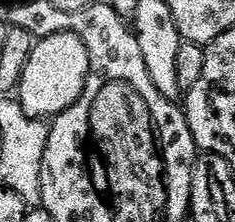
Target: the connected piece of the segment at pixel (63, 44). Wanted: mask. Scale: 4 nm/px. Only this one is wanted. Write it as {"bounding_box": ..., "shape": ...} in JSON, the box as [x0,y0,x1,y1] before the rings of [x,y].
{"bounding_box":[17,32,90,120],"shape":[[[75,32],[36,39],[35,49],[29,54],[29,62],[25,62],[17,89],[18,107],[34,120],[60,116],[77,102],[77,98],[81,98],[90,72],[89,50],[85,50],[85,42],[81,42]]]}

